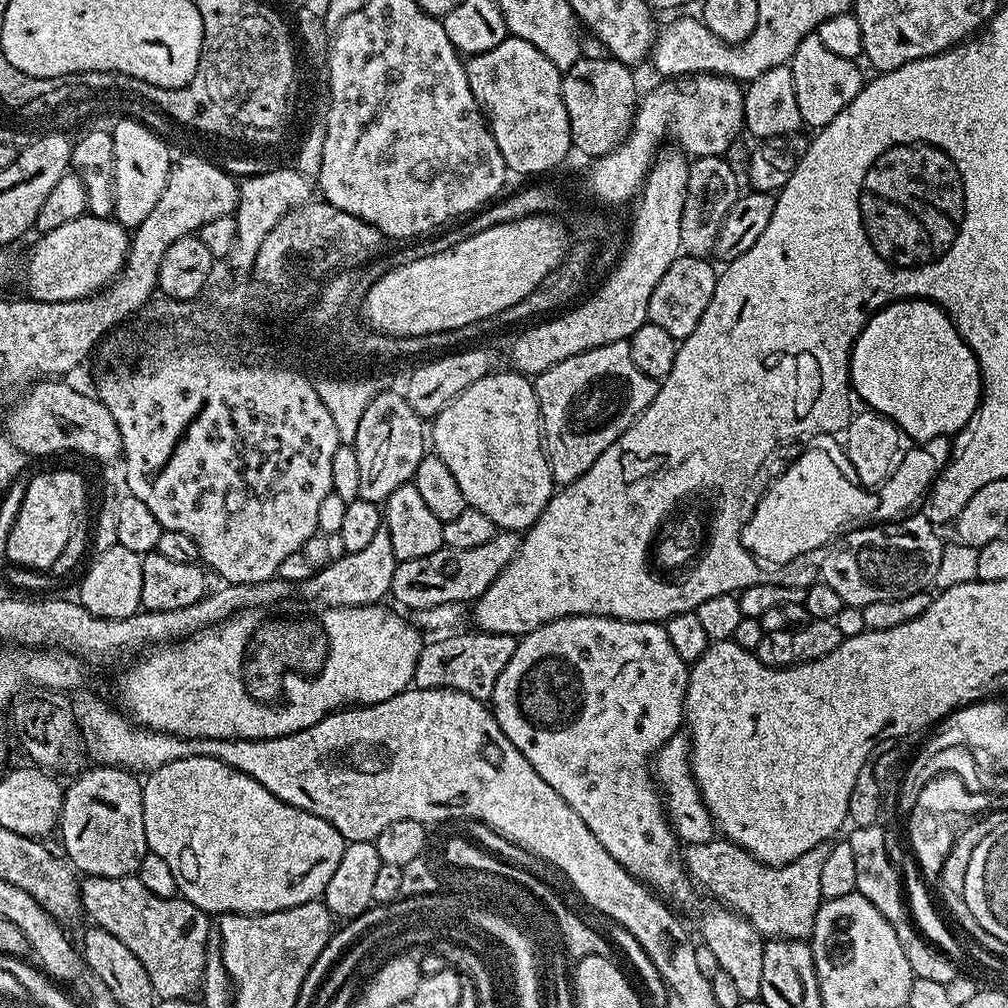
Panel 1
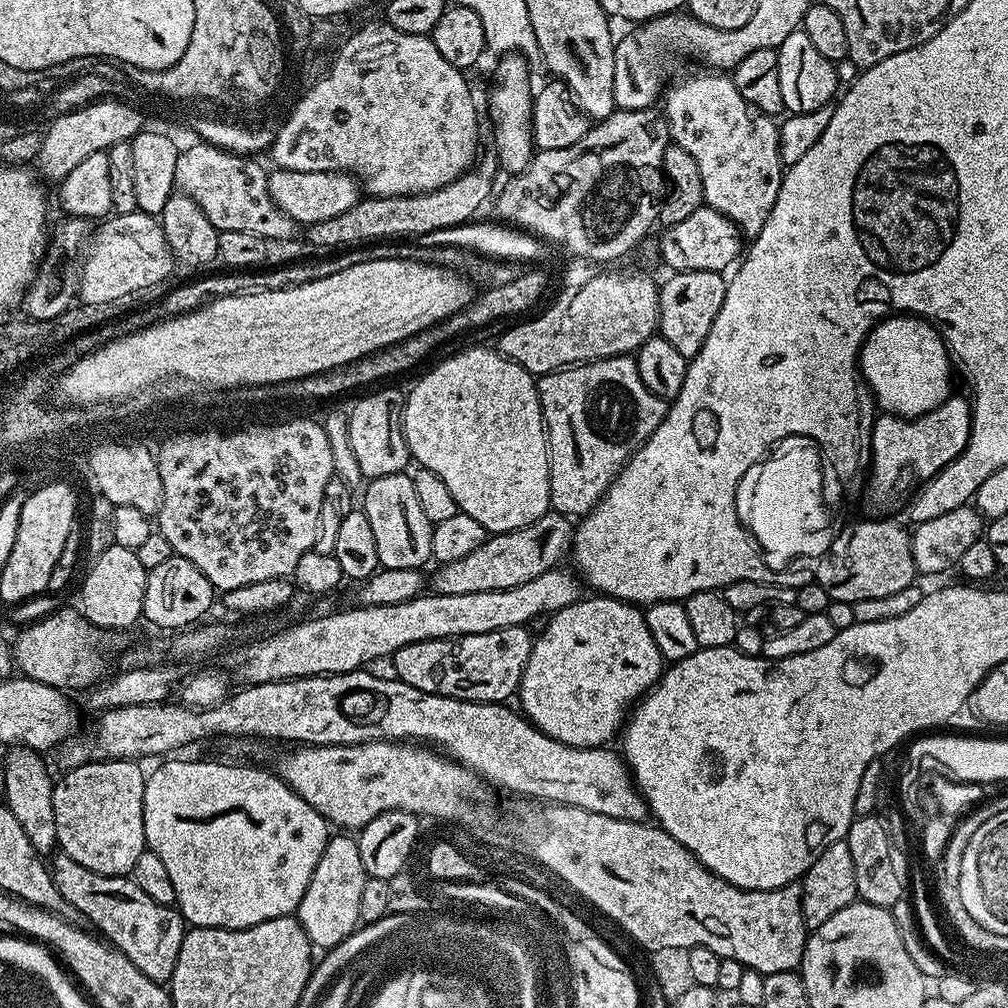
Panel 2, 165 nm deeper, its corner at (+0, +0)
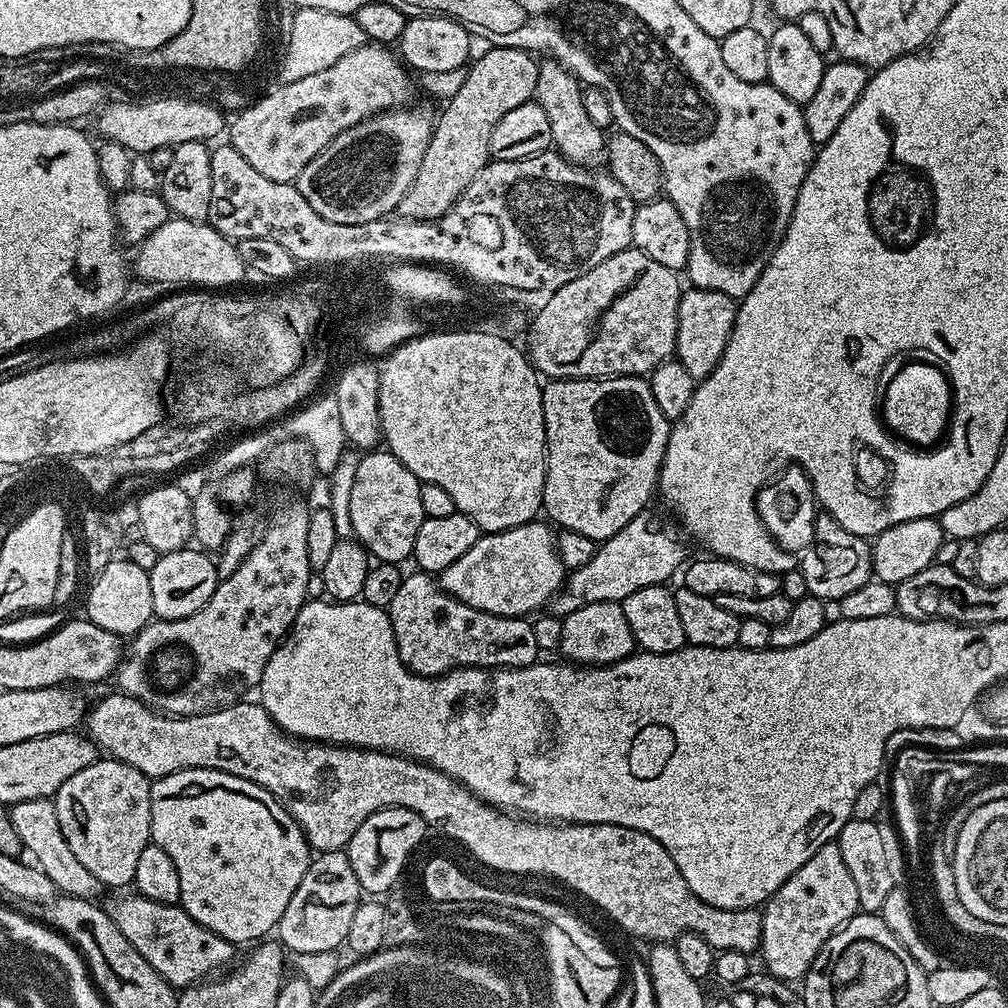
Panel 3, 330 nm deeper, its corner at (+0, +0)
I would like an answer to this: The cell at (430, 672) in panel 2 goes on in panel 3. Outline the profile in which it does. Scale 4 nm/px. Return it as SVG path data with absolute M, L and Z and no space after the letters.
M413 571L413 576L408 576L396 588L392 601L386 604L386 611L394 638L398 646L398 654L402 662L412 672L420 676L431 676L433 678L443 676L446 672L453 672L456 668L525 668L537 663L541 655L540 647L534 638L532 620L519 616L496 616L494 613L481 612L463 604L449 596L440 587L435 575Z

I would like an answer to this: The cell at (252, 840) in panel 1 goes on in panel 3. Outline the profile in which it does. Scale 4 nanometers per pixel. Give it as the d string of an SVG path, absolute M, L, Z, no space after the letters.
M191 768L152 780L150 818L151 843L162 846L178 866L178 883L182 885L179 905L194 922L234 946L263 941L264 935L277 927L310 863L308 839L281 801L253 780Z

